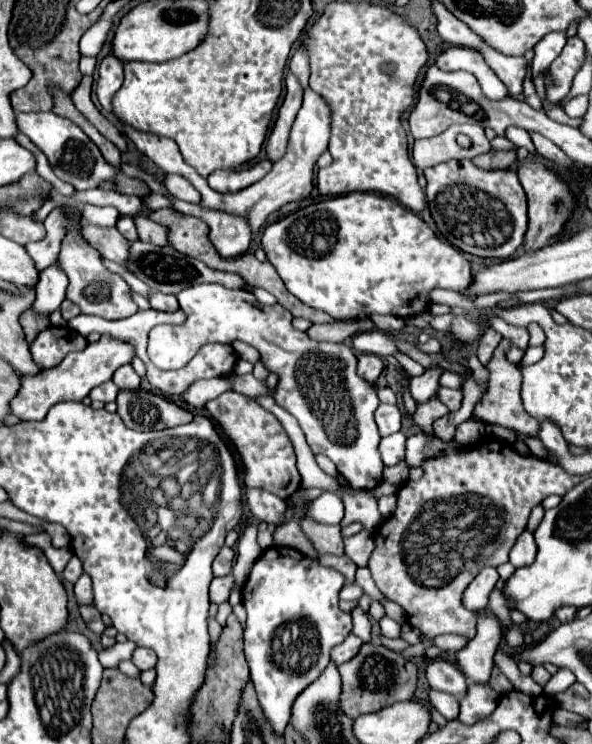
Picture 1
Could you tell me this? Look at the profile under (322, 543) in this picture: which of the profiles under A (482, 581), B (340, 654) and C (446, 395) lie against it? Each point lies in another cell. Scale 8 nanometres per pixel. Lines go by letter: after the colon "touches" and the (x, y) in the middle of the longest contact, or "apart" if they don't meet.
A: apart
B: apart
C: apart

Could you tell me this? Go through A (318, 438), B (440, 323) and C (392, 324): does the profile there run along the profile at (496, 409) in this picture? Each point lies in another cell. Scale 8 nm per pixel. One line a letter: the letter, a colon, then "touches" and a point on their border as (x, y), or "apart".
A: apart
B: apart
C: apart

